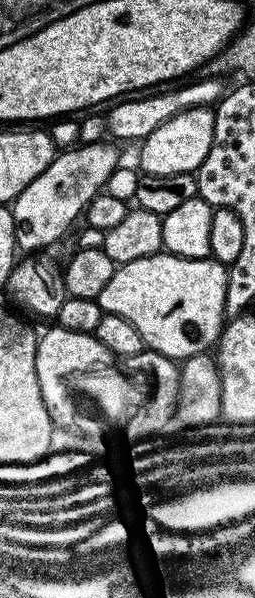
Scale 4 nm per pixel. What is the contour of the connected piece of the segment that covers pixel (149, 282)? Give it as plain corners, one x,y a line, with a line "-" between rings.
162,252
120,263
96,300
102,314
123,316
135,324
148,349
184,360
216,347
227,321
226,288
226,267
212,257
181,258

